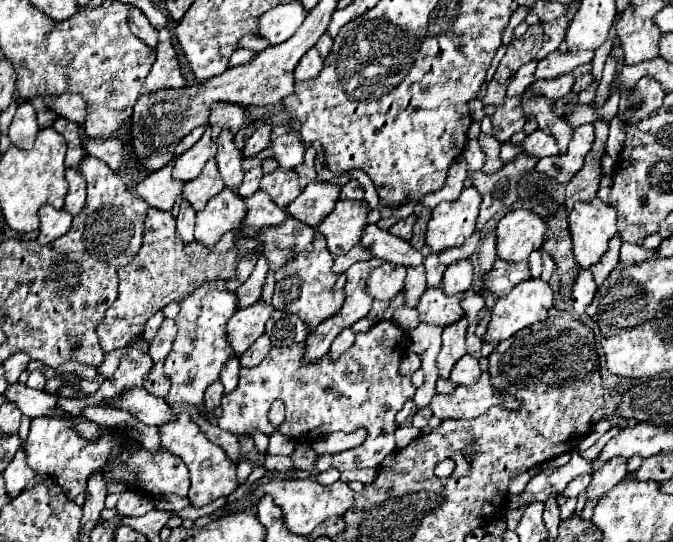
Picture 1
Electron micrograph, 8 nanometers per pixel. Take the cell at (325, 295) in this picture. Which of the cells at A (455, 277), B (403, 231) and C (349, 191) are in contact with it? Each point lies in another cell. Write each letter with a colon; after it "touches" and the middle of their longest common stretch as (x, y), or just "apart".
A: apart
B: apart
C: apart

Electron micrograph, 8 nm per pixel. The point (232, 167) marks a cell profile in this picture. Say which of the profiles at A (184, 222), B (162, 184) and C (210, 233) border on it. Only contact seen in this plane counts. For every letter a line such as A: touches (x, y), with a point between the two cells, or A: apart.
A: apart
B: apart
C: touches (231, 189)

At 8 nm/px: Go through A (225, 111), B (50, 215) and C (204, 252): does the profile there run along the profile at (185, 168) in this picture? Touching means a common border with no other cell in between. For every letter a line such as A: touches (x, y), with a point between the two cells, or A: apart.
A: touches (210, 132)
B: apart
C: apart

